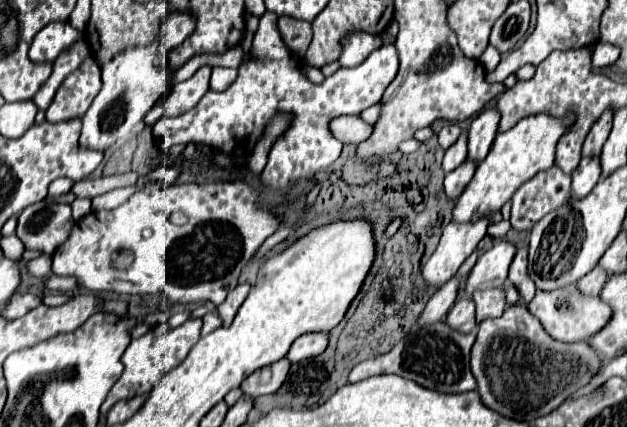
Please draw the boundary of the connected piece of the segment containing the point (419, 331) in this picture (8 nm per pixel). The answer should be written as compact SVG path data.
M445 321L427 325L427 327L417 327L409 331L389 353L355 365L353 371L349 373L349 383L357 383L373 375L399 375L419 383L421 387L427 387L439 393L473 391L477 387L475 377L469 369L469 353L473 343L475 343L475 331L457 333Z

